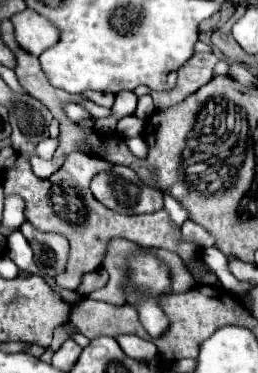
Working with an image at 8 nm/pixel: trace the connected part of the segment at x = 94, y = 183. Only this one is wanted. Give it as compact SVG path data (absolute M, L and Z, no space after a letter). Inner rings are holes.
M113 166L109 172L101 172L93 176L91 180L91 194L105 204L107 208L119 212L119 214L145 214L145 212L155 212L163 208L163 194L157 190L151 190L143 186L137 178L137 174L131 168L125 166Z

